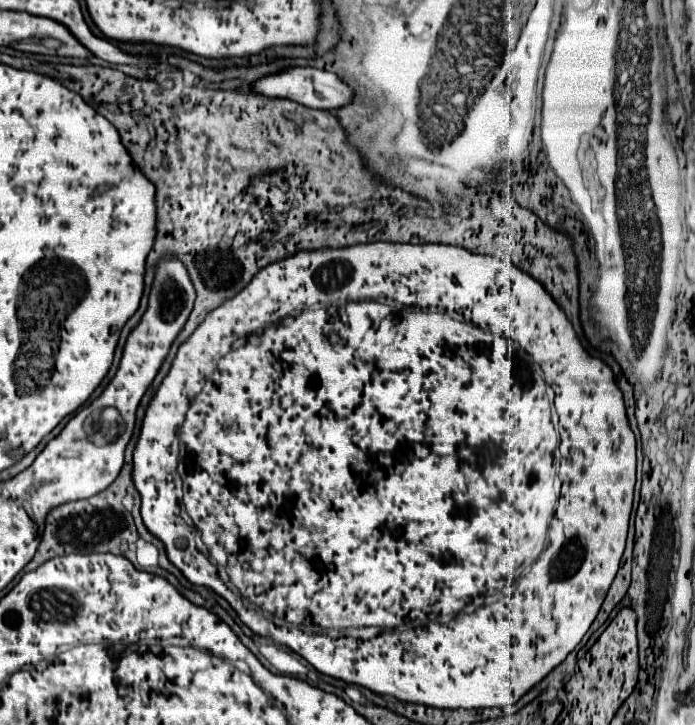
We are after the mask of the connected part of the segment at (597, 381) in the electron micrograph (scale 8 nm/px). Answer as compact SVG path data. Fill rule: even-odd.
M375 241L375 243L361 243L351 247L301 251L281 261L269 263L265 271L257 273L251 279L251 283L245 289L241 289L233 299L227 299L217 309L209 311L209 315L193 331L193 335L179 345L167 377L163 379L163 383L159 385L159 389L155 391L153 399L145 409L141 433L133 451L131 477L133 477L135 489L141 495L143 523L153 537L163 541L169 561L185 575L189 583L209 587L211 591L227 599L229 605L237 611L239 619L253 633L261 637L271 637L275 643L289 647L291 651L301 655L309 665L313 665L319 673L325 673L333 679L341 679L345 683L361 685L377 695L395 697L397 701L403 701L403 703L427 705L437 709L509 707L509 705L515 705L529 689L533 689L549 671L553 671L559 663L563 663L565 657L579 645L589 625L595 621L601 609L601 603L619 569L619 561L623 557L625 539L629 531L629 515L633 507L635 469L637 469L637 443L635 443L635 435L630 428L623 402L621 389L617 387L610 367L601 359L591 357L585 351L571 321L567 319L565 311L557 305L557 301L551 297L551 293L509 259L497 259L493 255L477 255L477 253L465 251L463 247L443 245L443 243L413 245L413 243ZM449 311L463 313L463 317L469 319L469 323L449 317ZM243 337L247 337L247 341L235 347L237 345L235 341ZM509 339L517 339L519 345L533 359L537 359L537 363L541 363L545 381L555 391L555 411L559 415L559 437L561 437L561 445L559 445L561 495L557 501L557 511L551 521L549 517L555 509L553 483L557 477L555 459L553 459L553 453L557 449L557 439L551 423L551 405L527 403L527 391L523 391L517 385L512 374L513 362L509 358L511 353ZM581 399L583 403L585 399L587 401L591 399L599 405L581 407ZM179 423L183 423L179 431L179 443L187 447L187 459L183 465L183 473L181 473L181 465L177 471L183 481L183 507L193 519L195 527L187 525L179 517L181 507L175 493L173 477L167 467L169 443L175 439L175 431ZM195 529L201 533L201 539L209 555L217 561L217 565L225 567L229 581L239 591L239 595L247 599L251 605L255 605L257 609L277 615L289 625L275 627L273 623L267 623L259 613L245 607L243 603L233 603L233 593L227 587L223 587L223 581L219 579L215 565L207 557L203 557L195 547ZM365 625L379 627L385 633L371 641L357 641L345 635L341 635L339 639L333 639L325 633L319 633L319 629L343 631L349 627L365 627Z

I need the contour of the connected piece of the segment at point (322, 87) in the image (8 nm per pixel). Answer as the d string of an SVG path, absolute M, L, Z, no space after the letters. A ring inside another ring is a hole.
M295 67L295 69L287 69L283 73L277 73L277 75L263 77L261 81L255 83L255 91L263 93L267 97L285 97L285 99L297 101L305 107L325 109L325 111L341 109L353 101L353 89L347 83L343 83L331 71L321 71L321 69L313 69L313 67Z

